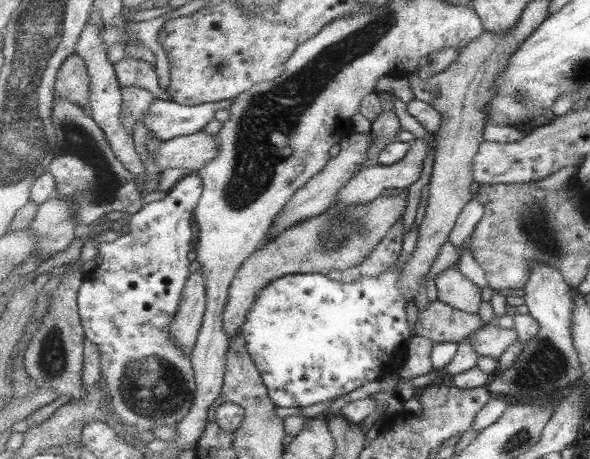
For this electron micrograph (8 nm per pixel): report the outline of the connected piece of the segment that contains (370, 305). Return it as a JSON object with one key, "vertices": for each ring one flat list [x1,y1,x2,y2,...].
{"vertices":[[413,225,407,232,405,232,405,241,403,241,403,256,399,258,399,262,389,270,381,273,379,276,367,276,358,283,341,283,333,279,330,274,324,273,297,273,289,276,281,277,272,285,269,285,258,296,254,309,249,313,247,324,242,328,241,333,244,333,247,338,248,349,251,356,257,363,259,370,262,373,263,379,270,389,270,395,273,401,277,403,278,407,311,407,319,403,331,401,331,399,338,399,341,396,353,393,357,389,361,389,364,385,370,384,373,381,383,379,383,377,394,374,400,374,402,364,408,354,410,343,417,336,416,329,409,318,408,308,410,307,410,299,404,297,400,282,403,277,403,267,411,261,417,245,419,245,419,229]]}

